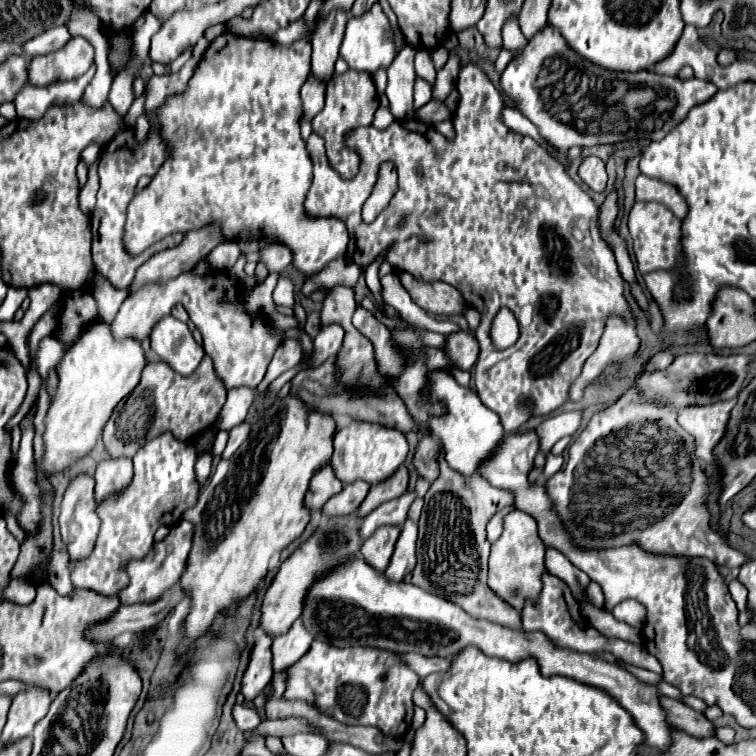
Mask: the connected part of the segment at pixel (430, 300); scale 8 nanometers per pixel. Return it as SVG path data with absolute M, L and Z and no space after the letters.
M402 272L400 280L412 300L426 312L464 314L468 308L462 294L446 282L418 282L408 272Z

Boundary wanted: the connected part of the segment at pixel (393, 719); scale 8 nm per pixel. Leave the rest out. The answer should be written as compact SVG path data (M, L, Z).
M314 640L310 650L288 668L286 700L306 700L322 708L328 716L342 724L376 726L388 736L402 736L414 712L412 692L420 678L412 672L398 654L388 650L376 650L368 646L336 648Z

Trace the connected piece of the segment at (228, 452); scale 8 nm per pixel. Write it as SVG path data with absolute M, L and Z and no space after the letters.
M240 424L240 426L236 426L236 428L230 432L230 436L228 436L228 444L226 444L224 452L222 452L222 458L230 458L230 456L238 450L238 446L248 438L248 432L250 432L250 424Z

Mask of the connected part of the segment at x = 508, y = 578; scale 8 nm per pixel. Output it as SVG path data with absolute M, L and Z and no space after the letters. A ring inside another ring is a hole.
M520 510L510 512L504 520L502 536L498 538L498 542L492 544L492 550L490 550L488 586L492 588L492 592L496 592L496 596L500 596L512 608L518 608L518 612L522 612L522 608L526 606L528 600L530 602L538 600L544 574L546 574L544 544L538 538L536 522Z

